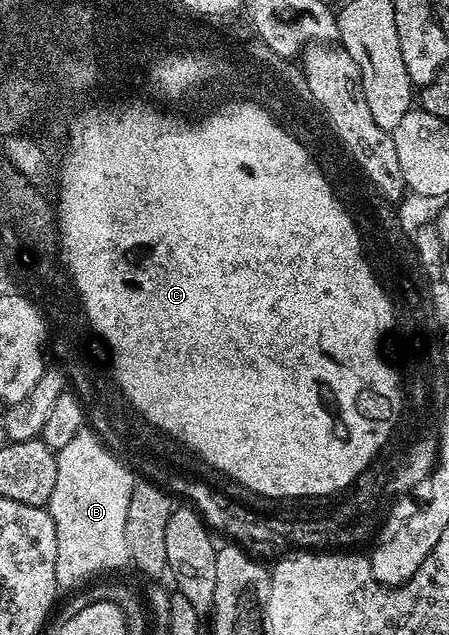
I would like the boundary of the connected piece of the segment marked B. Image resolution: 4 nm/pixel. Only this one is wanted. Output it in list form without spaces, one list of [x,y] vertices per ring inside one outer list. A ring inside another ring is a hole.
[[[89,428],[81,429],[62,450],[56,451],[55,488],[49,497],[47,509],[55,520],[55,576],[62,591],[80,587],[80,582],[92,574],[130,565],[125,533],[135,474],[111,451],[113,450]]]

